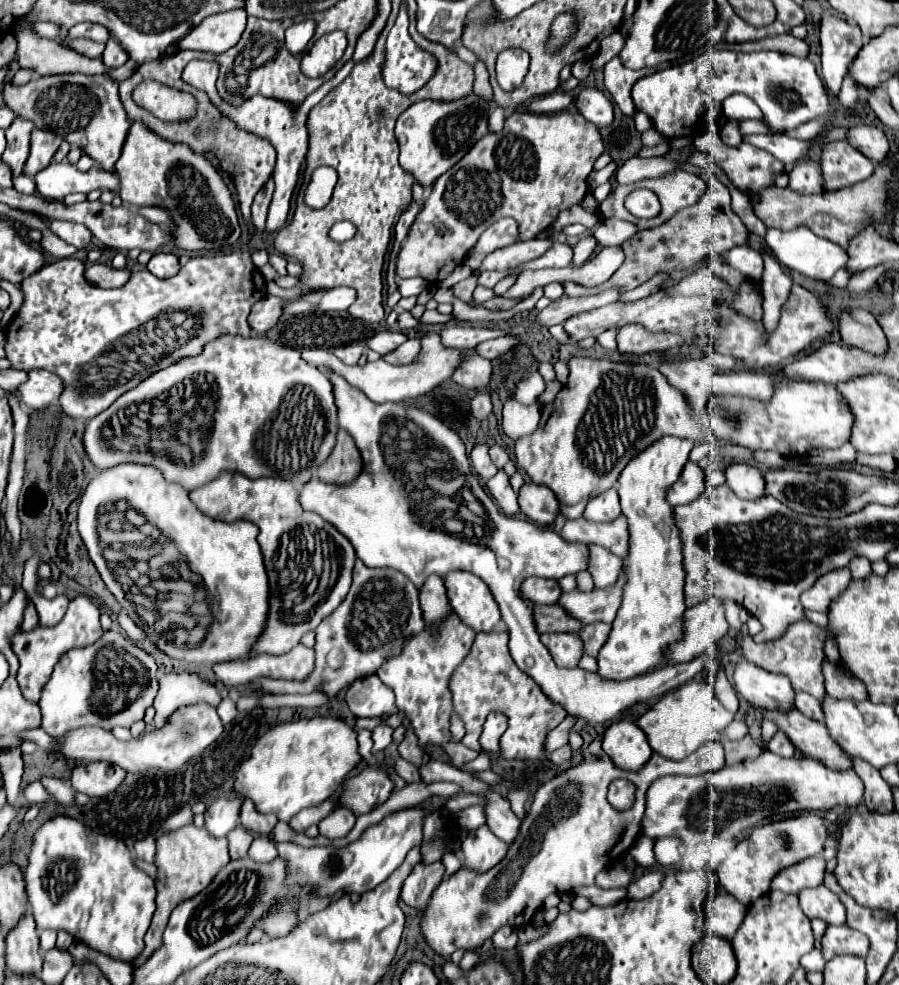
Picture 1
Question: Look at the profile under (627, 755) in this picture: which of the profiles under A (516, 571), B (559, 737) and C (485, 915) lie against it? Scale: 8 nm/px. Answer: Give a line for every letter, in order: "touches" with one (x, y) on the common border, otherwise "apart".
A: touches (617, 720)
B: apart
C: touches (624, 769)

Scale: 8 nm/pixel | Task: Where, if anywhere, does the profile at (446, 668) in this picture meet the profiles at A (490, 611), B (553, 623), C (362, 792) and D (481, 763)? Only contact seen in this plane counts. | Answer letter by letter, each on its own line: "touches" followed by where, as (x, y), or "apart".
A: touches (463, 622)
B: apart
C: apart
D: touches (471, 760)

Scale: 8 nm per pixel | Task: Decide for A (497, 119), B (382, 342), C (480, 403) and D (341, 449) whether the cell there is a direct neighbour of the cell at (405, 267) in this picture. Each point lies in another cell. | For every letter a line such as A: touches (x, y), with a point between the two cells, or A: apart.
A: touches (503, 125)
B: apart
C: apart
D: apart

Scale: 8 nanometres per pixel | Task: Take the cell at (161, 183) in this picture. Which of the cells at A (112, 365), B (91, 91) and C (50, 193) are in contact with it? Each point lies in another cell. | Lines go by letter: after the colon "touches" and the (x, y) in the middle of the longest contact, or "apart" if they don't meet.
A: touches (208, 252)
B: touches (121, 146)
C: touches (118, 179)

